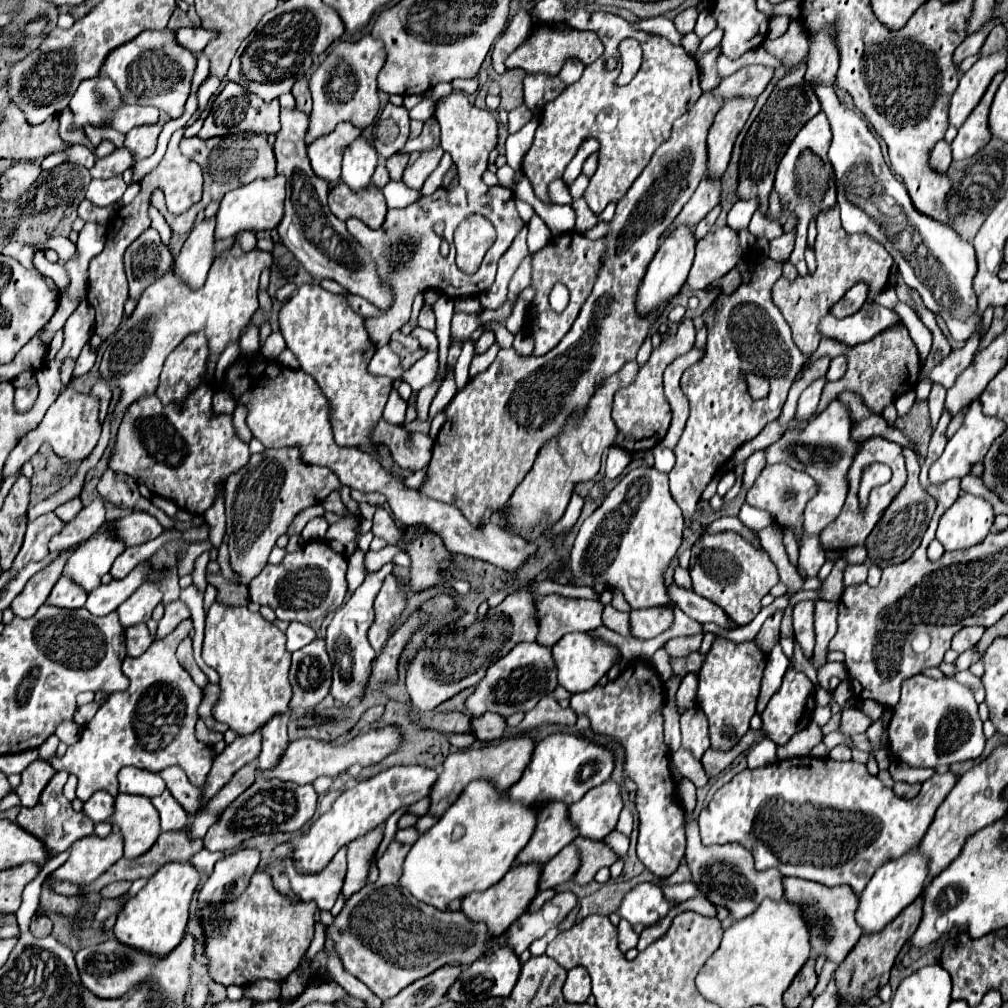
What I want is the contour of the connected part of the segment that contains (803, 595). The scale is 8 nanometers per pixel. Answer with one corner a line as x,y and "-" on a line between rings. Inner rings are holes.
818,590
799,591
798,593
792,595
789,605
796,605
803,600
813,600
814,602
818,601
820,600
820,593

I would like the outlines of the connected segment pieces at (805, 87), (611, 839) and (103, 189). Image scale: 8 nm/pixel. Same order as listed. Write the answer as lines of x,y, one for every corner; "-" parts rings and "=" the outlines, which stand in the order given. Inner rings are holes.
800,63
796,69
790,69
774,87
772,95
768,97
766,105
762,107
760,115
748,129
748,135
742,145
742,159
740,159
740,183
738,195
740,199
758,199
760,211
768,211
768,195
772,191
774,173
778,169
778,161
786,153
788,145
796,137
796,133
816,115
820,113
820,101
816,101
814,87
804,81
806,63
=
612,831
604,841
608,841
608,845
618,853
618,855
626,855
626,851
628,851
628,837
626,835
622,835
622,833
618,833
618,831
=
120,175
112,177
112,179
92,179
88,189
86,189
86,199
92,201
96,207
108,207
114,205
122,199
124,191
126,191
126,183
122,181

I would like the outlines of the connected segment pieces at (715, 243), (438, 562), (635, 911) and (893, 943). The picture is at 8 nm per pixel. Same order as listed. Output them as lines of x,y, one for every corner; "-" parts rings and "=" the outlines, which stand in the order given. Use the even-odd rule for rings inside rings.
722,227
715,232
709,232
698,241
694,265
690,269
686,287
690,291
706,289
712,281
724,277
730,269
738,265
744,251
738,243
736,231
730,227
=
426,531
420,537
414,537
406,543
404,549
410,555
410,579
408,585
414,593
426,591
442,583
442,569
448,569
450,551
444,547
444,541
438,533
=
638,883
636,887
632,887
624,895
624,899
622,899
616,913
622,919
626,919
630,925
644,923
648,927
648,925
654,925
656,921
660,921
662,917
666,917
666,913
674,905
676,903
670,903
670,901
664,899
658,885
654,885
654,883
=
922,895
912,905
908,905
908,909
904,909
904,913
900,913
900,917
896,917
896,921
892,921
892,925
888,925
888,929
882,929
880,933
872,933
872,935
864,933
860,937
860,941
856,943
852,953
846,957
844,963
840,963
840,967
834,973
836,985
842,993
842,1005
846,1001
854,1001
858,1005
858,1001
874,997
878,993
878,989
864,989
864,985
868,981
880,977
880,971
882,971
882,985
888,983
890,969
896,961
896,955
900,953
900,949
912,937
912,933
916,931
916,925
920,923
920,909
922,909

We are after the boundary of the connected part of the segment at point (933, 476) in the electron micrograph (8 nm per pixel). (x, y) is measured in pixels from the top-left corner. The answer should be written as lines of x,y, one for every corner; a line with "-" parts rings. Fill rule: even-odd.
974,401
964,417
964,423
960,425
960,429
954,433
954,437
946,443
946,449
942,453
942,457
932,465
930,469
930,481
932,483
940,483
952,477
966,477
972,471
972,465
980,463
984,459
984,455
988,453
992,441
996,437
1000,437
1000,433
1004,433
1004,421
994,419
994,417
986,417
982,413
982,405
978,401

